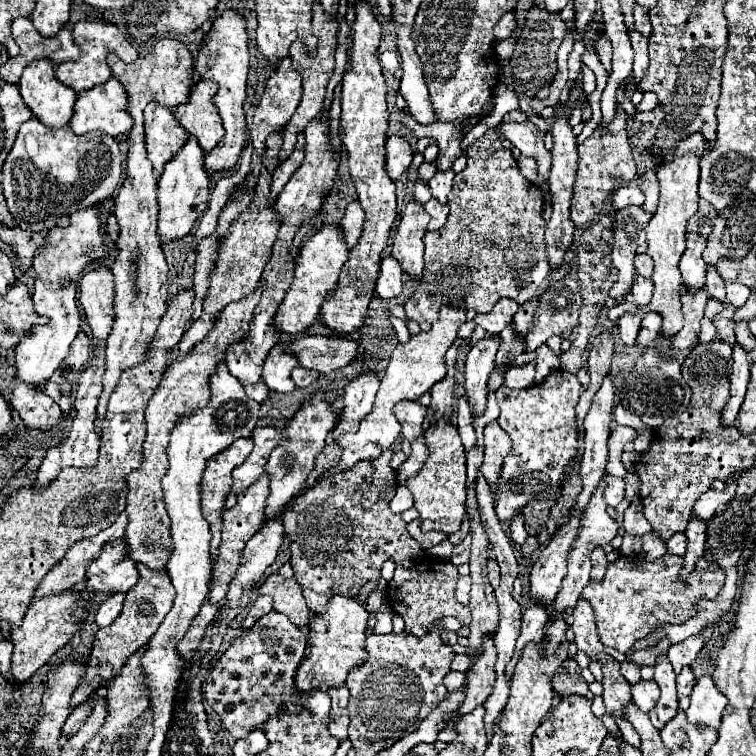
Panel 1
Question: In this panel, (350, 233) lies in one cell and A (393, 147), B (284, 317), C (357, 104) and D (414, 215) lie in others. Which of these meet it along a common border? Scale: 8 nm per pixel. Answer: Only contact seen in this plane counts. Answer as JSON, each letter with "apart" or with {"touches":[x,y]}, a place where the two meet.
{"A":"apart","B":{"touches":[343,237]},"C":{"touches":[362,224]},"D":"apart"}

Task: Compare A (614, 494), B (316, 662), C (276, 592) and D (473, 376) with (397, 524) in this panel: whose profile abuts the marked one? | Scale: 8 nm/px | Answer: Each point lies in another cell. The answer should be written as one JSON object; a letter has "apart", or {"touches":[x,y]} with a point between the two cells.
{"A":"apart","B":{"touches":[330,598]},"C":{"touches":[303,595]},"D":"apart"}

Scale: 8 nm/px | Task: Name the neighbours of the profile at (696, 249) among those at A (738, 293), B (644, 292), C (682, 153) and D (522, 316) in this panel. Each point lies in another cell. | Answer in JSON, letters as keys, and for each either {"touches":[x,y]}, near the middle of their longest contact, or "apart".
{"A":"apart","B":"apart","C":{"touches":[680,258]},"D":"apart"}

